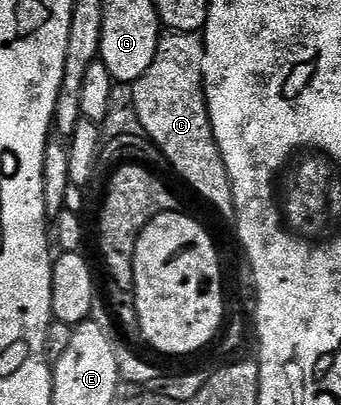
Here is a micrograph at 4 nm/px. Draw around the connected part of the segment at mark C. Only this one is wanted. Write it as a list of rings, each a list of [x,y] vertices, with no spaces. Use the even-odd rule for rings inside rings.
[[[166,32],[159,37],[156,56],[152,68],[144,72],[139,82],[132,86],[132,105],[137,125],[142,125],[145,137],[157,146],[162,153],[165,165],[170,165],[212,209],[223,214],[227,220],[234,216],[234,197],[232,196],[232,180],[228,176],[228,168],[224,168],[224,160],[220,148],[216,144],[214,129],[210,123],[210,113],[206,103],[206,87],[202,80],[202,63],[204,61],[204,38],[201,33]]]

